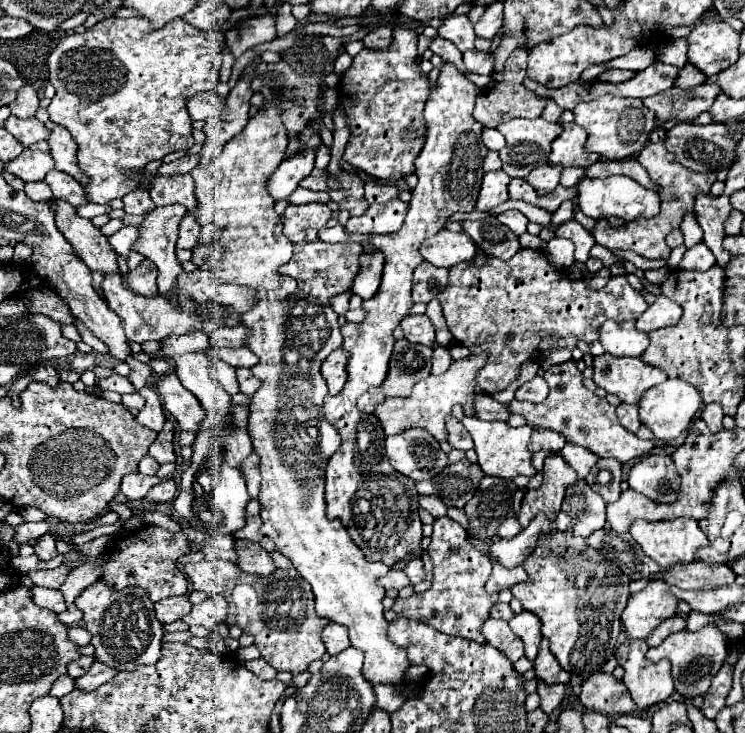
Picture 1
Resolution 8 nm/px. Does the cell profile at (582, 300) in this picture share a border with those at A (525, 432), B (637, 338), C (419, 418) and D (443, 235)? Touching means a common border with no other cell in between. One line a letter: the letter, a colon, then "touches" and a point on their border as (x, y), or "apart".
A: apart
B: touches (612, 319)
C: touches (484, 364)
D: touches (458, 263)

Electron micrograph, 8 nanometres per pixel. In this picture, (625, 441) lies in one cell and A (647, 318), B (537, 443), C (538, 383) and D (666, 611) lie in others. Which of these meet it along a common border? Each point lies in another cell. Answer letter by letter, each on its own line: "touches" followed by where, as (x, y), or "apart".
A: apart
B: touches (552, 429)
C: touches (543, 399)
D: apart

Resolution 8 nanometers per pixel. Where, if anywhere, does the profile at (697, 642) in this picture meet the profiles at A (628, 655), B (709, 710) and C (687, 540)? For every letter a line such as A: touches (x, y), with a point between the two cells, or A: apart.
A: touches (659, 661)
B: touches (714, 677)
C: apart

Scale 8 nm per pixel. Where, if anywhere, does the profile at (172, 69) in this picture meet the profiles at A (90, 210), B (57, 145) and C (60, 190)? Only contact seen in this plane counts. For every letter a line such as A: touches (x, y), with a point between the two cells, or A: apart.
A: touches (97, 203)
B: touches (77, 149)
C: touches (86, 194)

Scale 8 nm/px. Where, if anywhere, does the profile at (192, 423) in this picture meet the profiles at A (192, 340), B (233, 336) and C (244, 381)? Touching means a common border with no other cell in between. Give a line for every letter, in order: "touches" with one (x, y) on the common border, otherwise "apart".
A: touches (193, 396)
B: apart
C: apart

